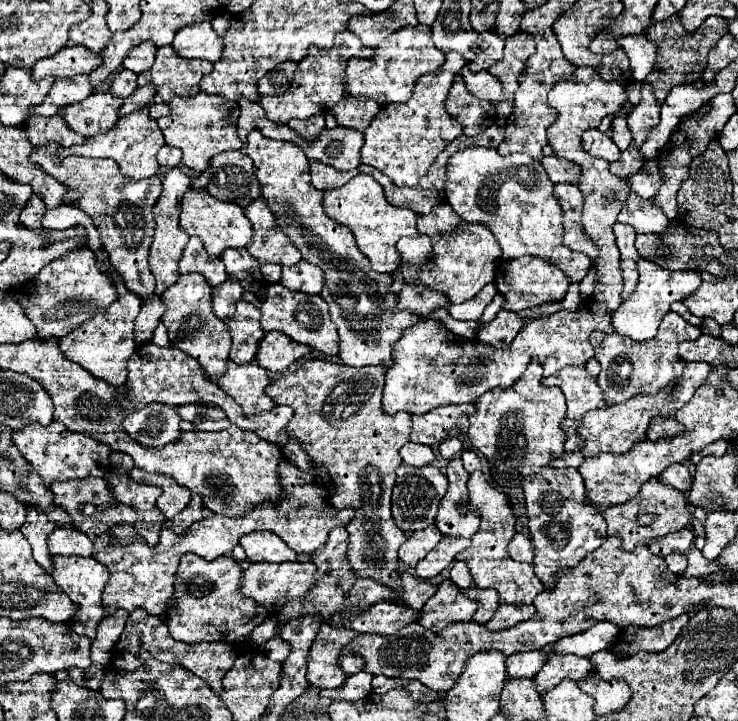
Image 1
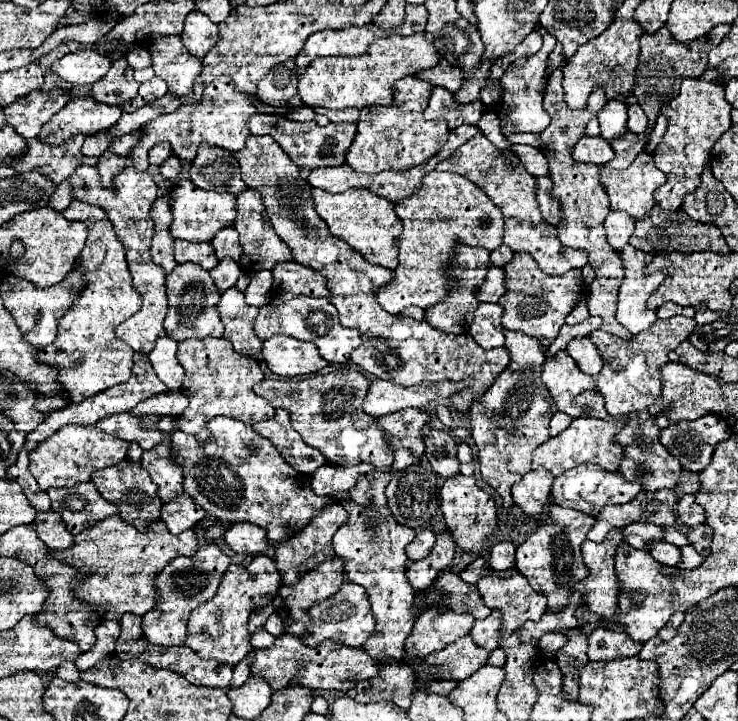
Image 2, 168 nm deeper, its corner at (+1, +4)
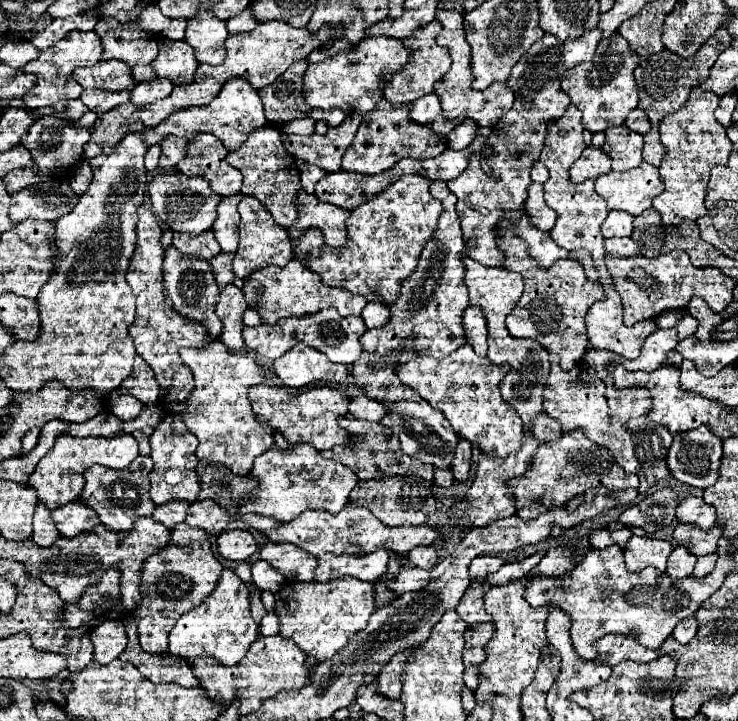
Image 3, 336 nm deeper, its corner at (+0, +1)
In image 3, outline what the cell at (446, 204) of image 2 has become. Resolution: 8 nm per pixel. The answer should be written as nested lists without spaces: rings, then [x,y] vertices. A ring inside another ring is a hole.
[[[406,175],[386,187],[378,197],[362,203],[346,219],[348,243],[340,249],[322,245],[316,259],[308,261],[308,269],[320,273],[330,287],[340,287],[350,293],[360,293],[368,301],[384,305],[394,303],[400,293],[400,283],[416,269],[418,257],[432,237],[442,205],[430,193],[430,181],[420,175]]]

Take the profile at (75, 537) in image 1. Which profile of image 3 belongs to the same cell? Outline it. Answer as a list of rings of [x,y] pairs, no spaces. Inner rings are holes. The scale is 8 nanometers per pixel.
[[[38,505],[36,515],[34,515],[34,531],[32,531],[34,543],[38,543],[42,547],[50,547],[50,545],[54,545],[54,541],[58,537],[60,535],[54,529],[54,523],[50,519],[50,509],[46,509],[44,505]]]

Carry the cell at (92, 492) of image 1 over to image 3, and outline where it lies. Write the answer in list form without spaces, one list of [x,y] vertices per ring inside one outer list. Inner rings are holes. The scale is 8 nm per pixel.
[[[76,499],[76,501],[70,501],[70,505],[54,509],[52,521],[60,537],[74,537],[98,525],[98,515],[94,515],[92,509],[86,509],[86,505],[82,505],[82,501]]]

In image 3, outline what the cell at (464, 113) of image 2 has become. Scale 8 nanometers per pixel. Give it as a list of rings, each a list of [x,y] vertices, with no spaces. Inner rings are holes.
[[[428,93],[410,105],[410,121],[418,125],[426,125],[440,135],[448,135],[460,123],[460,121],[446,121],[442,117],[442,109],[436,93]]]

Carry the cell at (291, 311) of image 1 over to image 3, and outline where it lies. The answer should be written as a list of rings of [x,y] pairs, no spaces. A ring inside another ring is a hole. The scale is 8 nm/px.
[[[324,309],[322,313],[314,313],[310,317],[292,317],[286,321],[280,321],[278,325],[258,325],[258,327],[244,327],[244,343],[248,349],[268,357],[268,359],[278,359],[286,351],[290,351],[298,341],[306,343],[308,347],[328,355],[330,361],[334,363],[354,363],[362,355],[362,345],[360,345],[360,335],[366,331],[364,319],[358,315],[348,315],[342,317],[338,315],[336,309]]]

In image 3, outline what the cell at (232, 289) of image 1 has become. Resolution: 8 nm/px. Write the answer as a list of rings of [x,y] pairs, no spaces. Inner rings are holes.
[[[218,253],[216,257],[210,259],[212,273],[216,277],[216,283],[220,289],[224,289],[228,283],[234,281],[234,271],[232,271],[232,259],[234,253]]]

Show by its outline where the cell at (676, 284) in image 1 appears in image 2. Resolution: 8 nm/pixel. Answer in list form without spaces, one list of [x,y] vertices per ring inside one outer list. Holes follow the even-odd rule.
[[[627,244],[621,252],[619,252],[621,260],[623,260],[623,266],[625,266],[625,280],[621,284],[621,290],[619,290],[619,304],[617,304],[617,320],[631,332],[631,334],[641,334],[641,332],[647,332],[653,322],[657,320],[657,312],[651,310],[647,306],[647,300],[649,296],[665,282],[667,278],[667,272],[659,270],[659,272],[653,272],[653,274],[645,274],[645,268],[647,268],[647,256],[633,248],[631,244]]]

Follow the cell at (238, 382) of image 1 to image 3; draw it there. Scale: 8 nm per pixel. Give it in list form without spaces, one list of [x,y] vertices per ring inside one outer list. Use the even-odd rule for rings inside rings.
[[[214,341],[206,349],[182,349],[182,361],[192,369],[196,387],[186,401],[186,413],[182,415],[186,427],[200,439],[196,457],[206,465],[220,465],[232,471],[232,475],[248,475],[254,457],[264,453],[274,443],[270,429],[262,427],[250,409],[248,389],[264,381],[264,369],[252,359],[250,353],[232,353]]]

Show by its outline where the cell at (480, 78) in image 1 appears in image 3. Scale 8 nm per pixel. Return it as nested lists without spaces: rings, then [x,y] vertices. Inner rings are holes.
[[[430,21],[426,25],[420,25],[420,29],[414,29],[414,33],[406,39],[402,39],[404,47],[410,51],[410,59],[404,65],[404,69],[396,71],[394,75],[386,75],[384,77],[384,87],[382,87],[382,95],[384,99],[390,101],[390,105],[400,107],[406,103],[414,103],[416,99],[420,99],[422,95],[434,91],[434,83],[442,79],[442,75],[451,67],[451,58],[448,50],[436,43],[436,35],[438,35],[438,21]]]

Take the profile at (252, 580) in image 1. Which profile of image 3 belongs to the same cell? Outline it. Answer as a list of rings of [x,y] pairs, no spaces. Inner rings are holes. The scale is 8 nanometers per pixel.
[[[224,569],[216,589],[198,607],[176,621],[168,635],[168,651],[178,657],[218,657],[224,665],[236,665],[256,637],[258,625],[250,611],[250,589],[234,571]]]

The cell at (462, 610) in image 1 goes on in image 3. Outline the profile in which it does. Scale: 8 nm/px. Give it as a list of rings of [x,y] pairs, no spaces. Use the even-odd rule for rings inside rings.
[[[406,649],[402,653],[396,653],[390,661],[390,665],[384,665],[380,675],[376,677],[376,693],[384,695],[388,699],[400,699],[402,695],[402,681],[400,681],[400,671],[402,665],[406,665],[406,657],[414,649]]]

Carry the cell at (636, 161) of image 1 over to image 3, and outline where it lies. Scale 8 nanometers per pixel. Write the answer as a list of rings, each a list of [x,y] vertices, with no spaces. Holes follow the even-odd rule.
[[[620,125],[606,129],[604,135],[606,143],[602,145],[602,151],[612,159],[614,171],[628,171],[644,161],[642,159],[644,139],[640,133],[634,133],[626,125]]]

